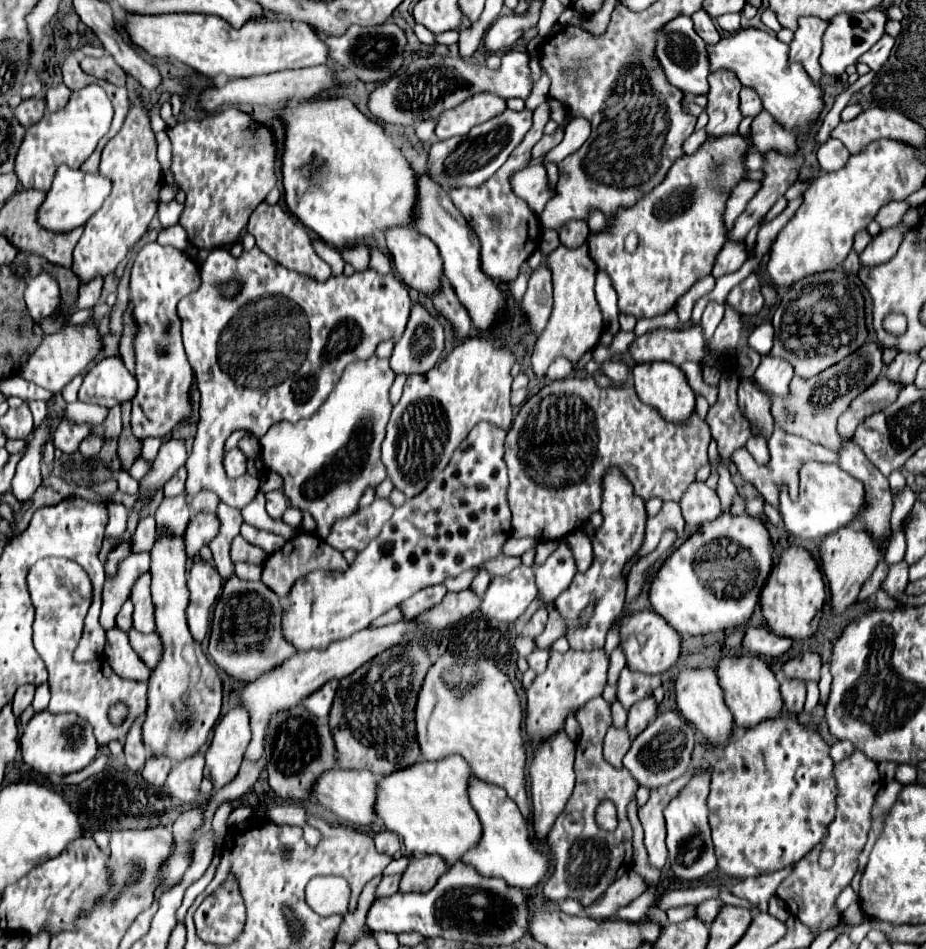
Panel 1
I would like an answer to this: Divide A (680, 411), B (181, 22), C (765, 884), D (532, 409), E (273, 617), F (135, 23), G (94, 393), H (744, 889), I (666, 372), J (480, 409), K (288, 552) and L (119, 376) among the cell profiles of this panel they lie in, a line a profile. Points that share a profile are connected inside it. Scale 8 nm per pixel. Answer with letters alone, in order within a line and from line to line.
A I
B F
C H
D
E
G L
J
K

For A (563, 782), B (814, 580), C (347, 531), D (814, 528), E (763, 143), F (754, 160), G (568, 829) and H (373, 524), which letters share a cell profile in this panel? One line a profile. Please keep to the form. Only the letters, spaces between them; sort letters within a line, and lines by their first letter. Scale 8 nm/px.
A
B
C H
D
E
F
G

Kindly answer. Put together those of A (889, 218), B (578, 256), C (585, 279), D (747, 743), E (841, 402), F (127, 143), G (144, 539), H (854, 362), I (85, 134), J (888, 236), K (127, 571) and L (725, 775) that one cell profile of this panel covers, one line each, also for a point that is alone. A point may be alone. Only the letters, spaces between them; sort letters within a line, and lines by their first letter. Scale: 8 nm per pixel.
A
B C
D L
E H
F
G
I
J
K

